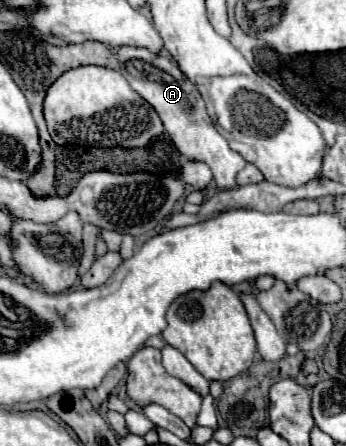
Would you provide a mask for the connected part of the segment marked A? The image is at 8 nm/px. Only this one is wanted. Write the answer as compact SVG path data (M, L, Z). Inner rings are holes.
M120 46L118 52L120 72L128 80L128 84L158 112L164 130L180 150L180 154L188 160L204 162L210 166L214 174L214 182L220 190L232 190L238 186L236 174L246 166L246 160L228 146L228 140L216 130L214 122L206 112L206 104L198 94L196 86L182 74L174 60L168 60L162 54L154 54L146 48Z

